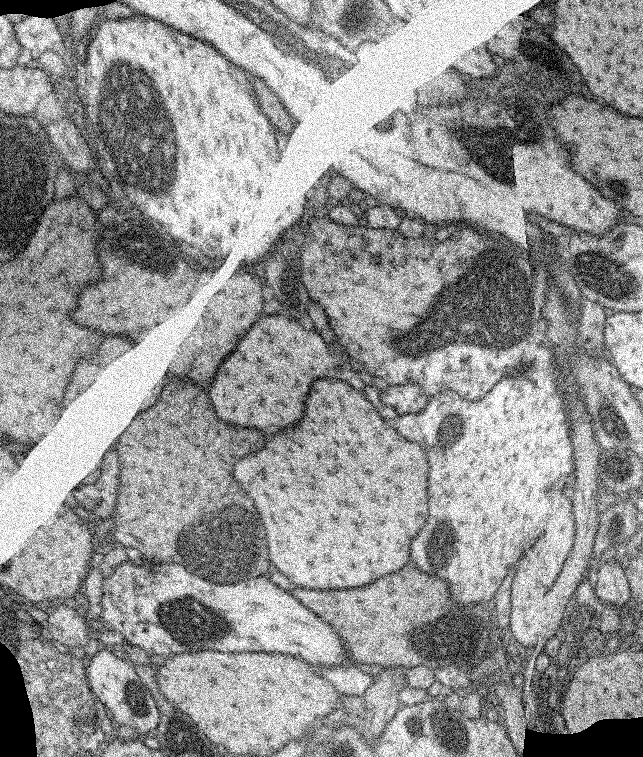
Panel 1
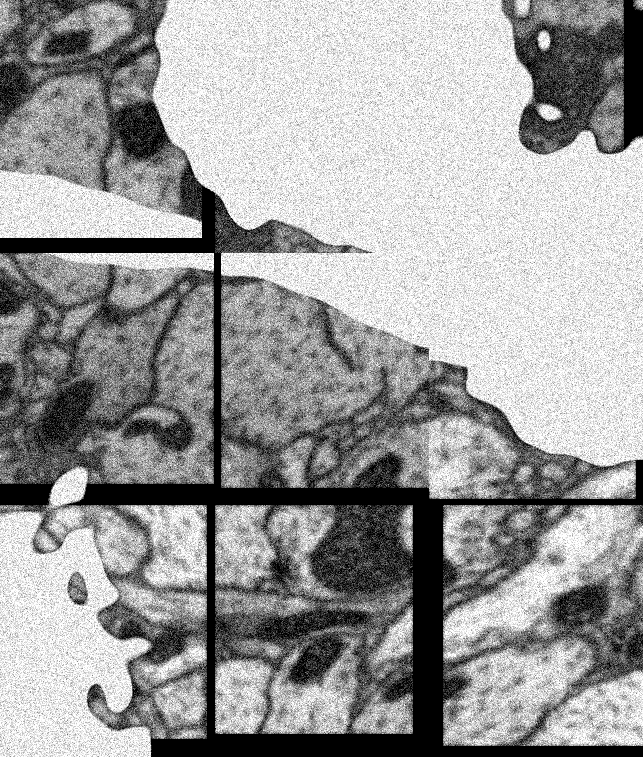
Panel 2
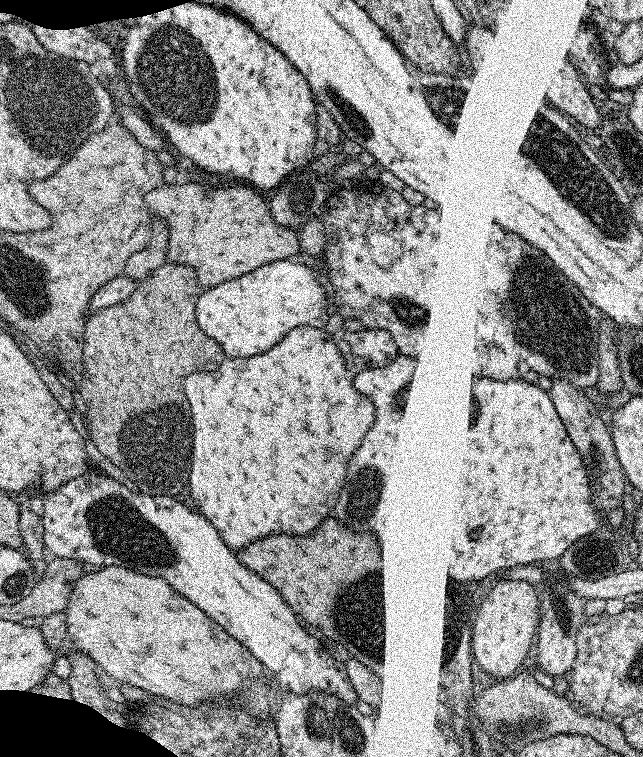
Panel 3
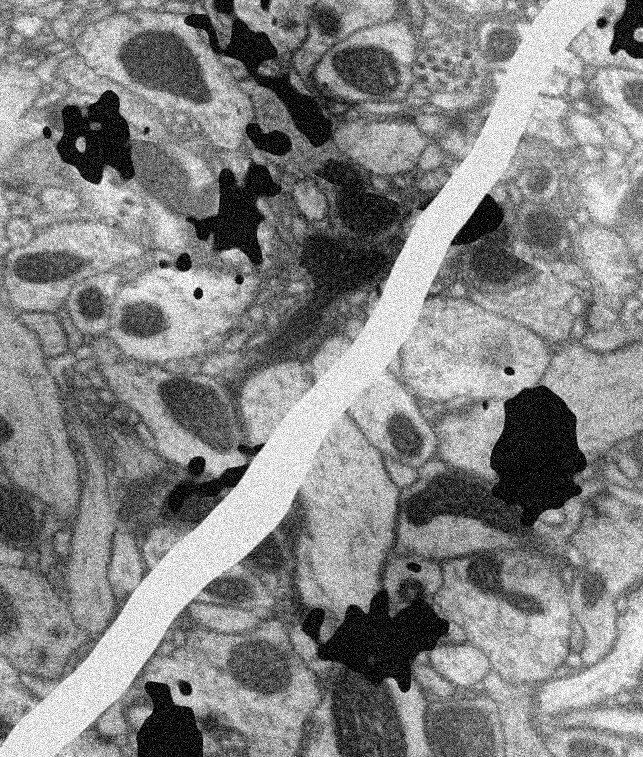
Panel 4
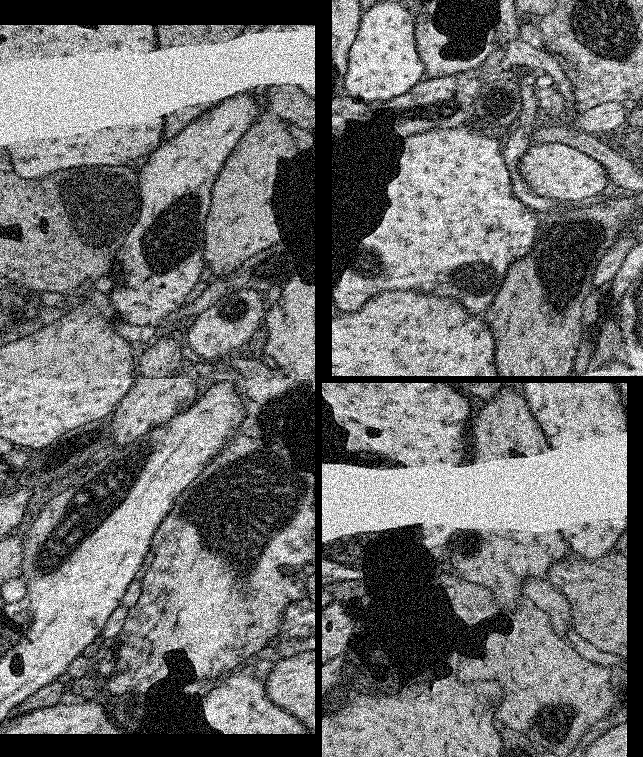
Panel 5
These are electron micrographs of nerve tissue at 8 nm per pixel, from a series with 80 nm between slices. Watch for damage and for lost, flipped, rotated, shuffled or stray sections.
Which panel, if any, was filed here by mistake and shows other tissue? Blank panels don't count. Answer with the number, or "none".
4

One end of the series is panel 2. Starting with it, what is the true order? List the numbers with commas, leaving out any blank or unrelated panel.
2, 1, 5, 3

